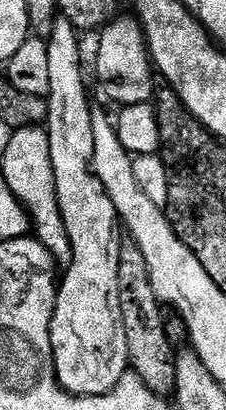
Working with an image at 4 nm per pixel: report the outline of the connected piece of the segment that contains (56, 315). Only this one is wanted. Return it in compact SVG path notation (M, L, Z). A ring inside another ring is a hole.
M56 17L53 28L46 38L47 55L49 56L49 92L45 95L47 99L47 117L45 119L45 131L49 146L49 160L52 161L53 181L56 184L56 200L61 220L64 222L65 232L68 233L69 247L72 248L72 259L62 271L61 281L55 291L55 307L51 313L49 324L49 340L51 341L51 359L55 365L55 378L64 390L70 394L104 394L117 384L117 380L128 369L127 345L125 344L125 328L121 328L121 308L117 304L117 264L119 263L119 248L121 245L121 230L117 225L113 200L105 192L101 180L91 170L91 157L93 156L93 126L91 124L92 105L87 104L87 86L83 83L83 66L79 63L79 38L75 26L65 17Z

